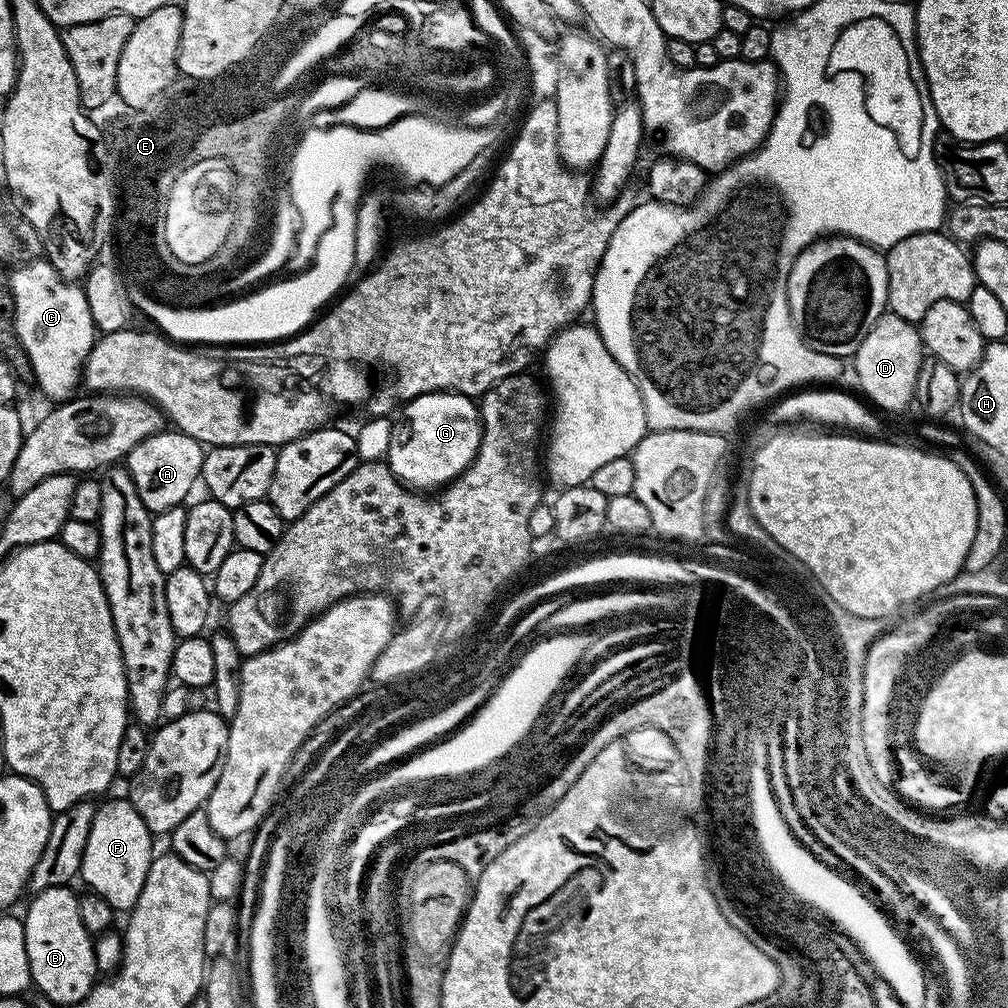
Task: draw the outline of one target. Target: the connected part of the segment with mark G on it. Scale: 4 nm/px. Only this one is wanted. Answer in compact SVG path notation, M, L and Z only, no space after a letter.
M431 392L407 401L403 408L399 413L400 421L395 421L392 430L387 466L401 484L413 490L439 490L462 475L476 457L480 445L480 410L477 401L460 392Z

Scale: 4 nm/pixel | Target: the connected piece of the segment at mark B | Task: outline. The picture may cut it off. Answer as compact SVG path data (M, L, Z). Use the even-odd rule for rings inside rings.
M71 887L47 888L35 893L28 904L28 913L23 913L26 930L26 954L33 985L48 1000L56 1004L74 1006L86 998L92 985L97 983L93 937L82 926L78 914L78 896Z

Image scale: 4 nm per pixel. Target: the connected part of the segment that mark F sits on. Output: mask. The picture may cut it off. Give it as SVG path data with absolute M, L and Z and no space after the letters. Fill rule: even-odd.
M131 799L108 800L97 807L90 834L86 838L86 850L82 854L79 879L89 893L101 896L114 910L130 910L138 902L138 894L142 894L142 886L146 882L146 874L154 859L152 852L154 835L142 822L142 816L132 805Z

